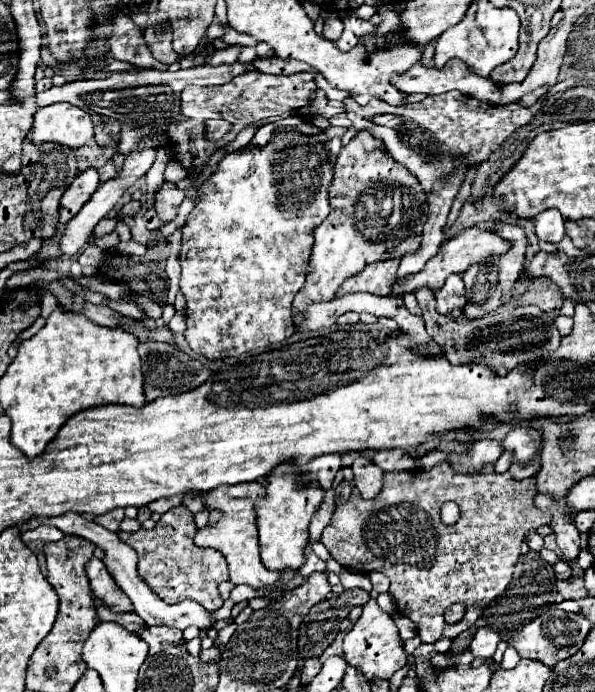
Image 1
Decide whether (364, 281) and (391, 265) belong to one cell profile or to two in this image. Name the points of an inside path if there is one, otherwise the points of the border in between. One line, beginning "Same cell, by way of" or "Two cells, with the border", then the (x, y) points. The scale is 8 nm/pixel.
Same cell, by way of (376, 274)

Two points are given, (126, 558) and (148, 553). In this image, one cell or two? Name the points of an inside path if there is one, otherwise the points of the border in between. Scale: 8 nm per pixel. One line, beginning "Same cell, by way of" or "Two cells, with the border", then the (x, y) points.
Two cells, with the border (118, 532), (119, 538), (138, 554), (138, 575), (161, 600), (164, 600), (167, 604), (177, 604), (181, 600), (191, 599), (204, 606), (205, 610)

